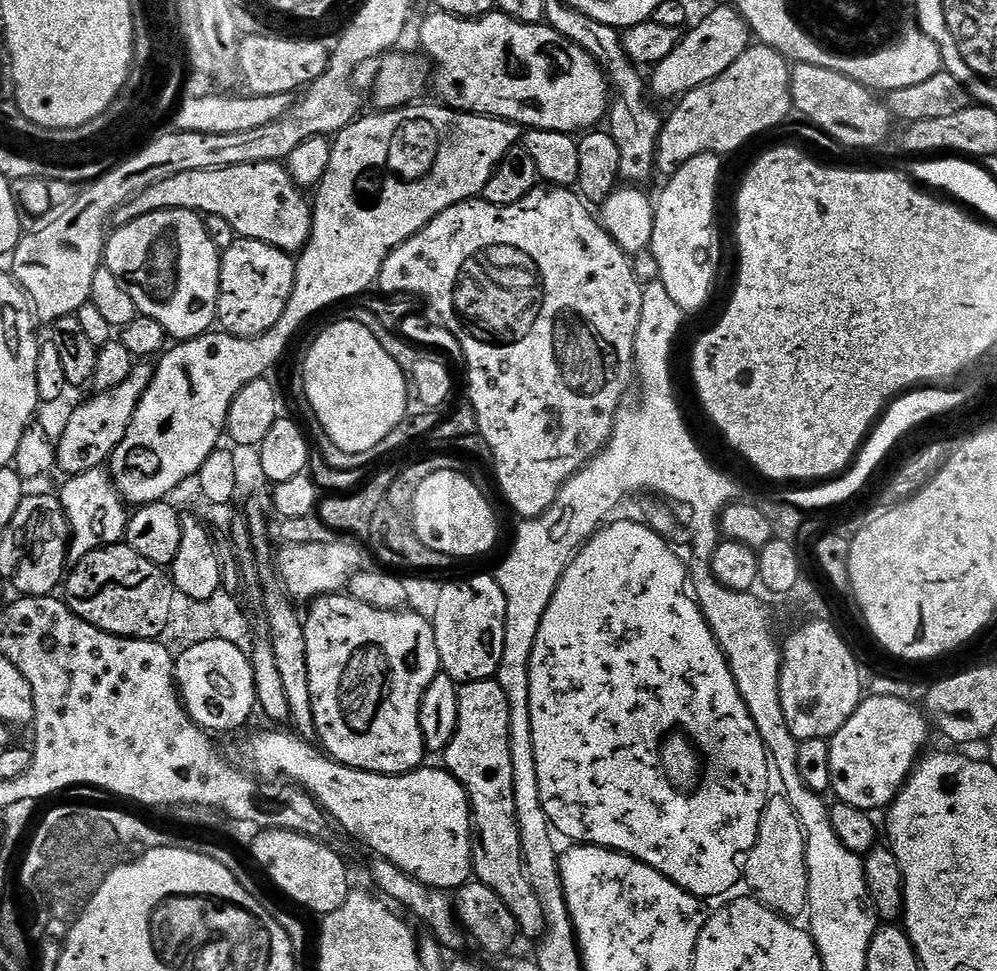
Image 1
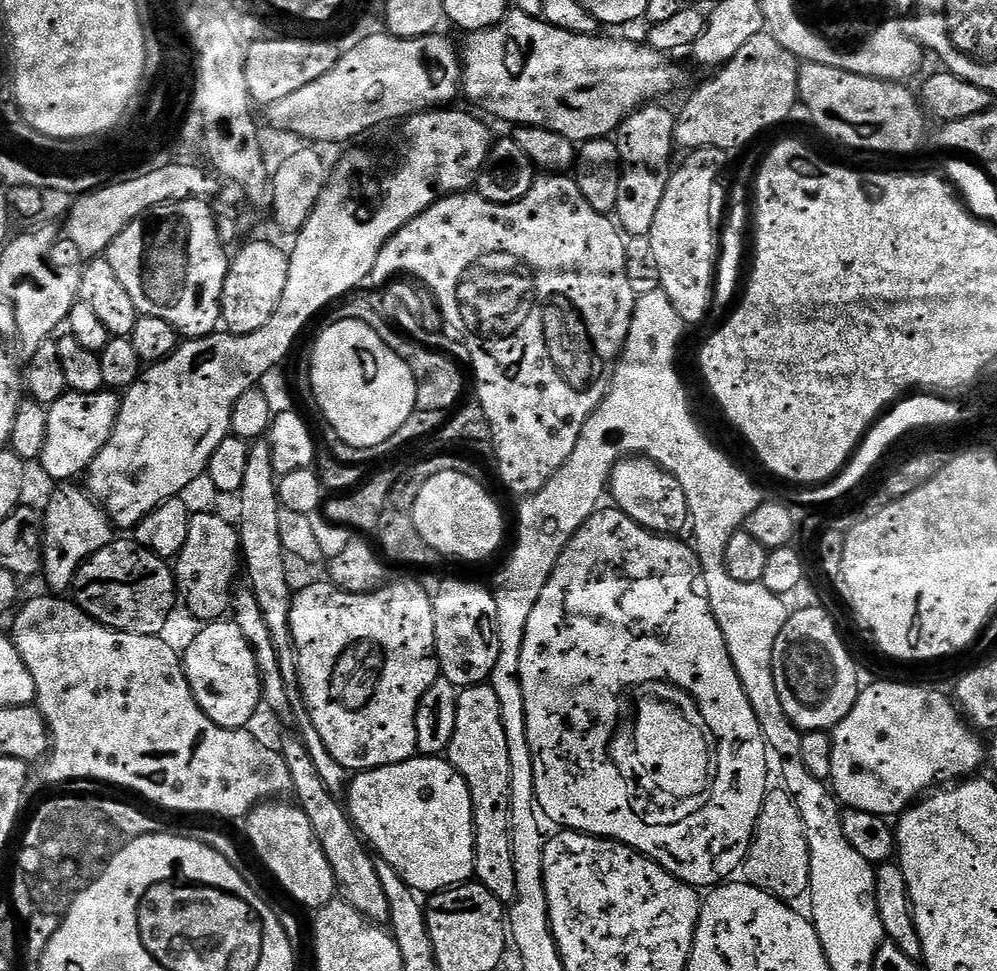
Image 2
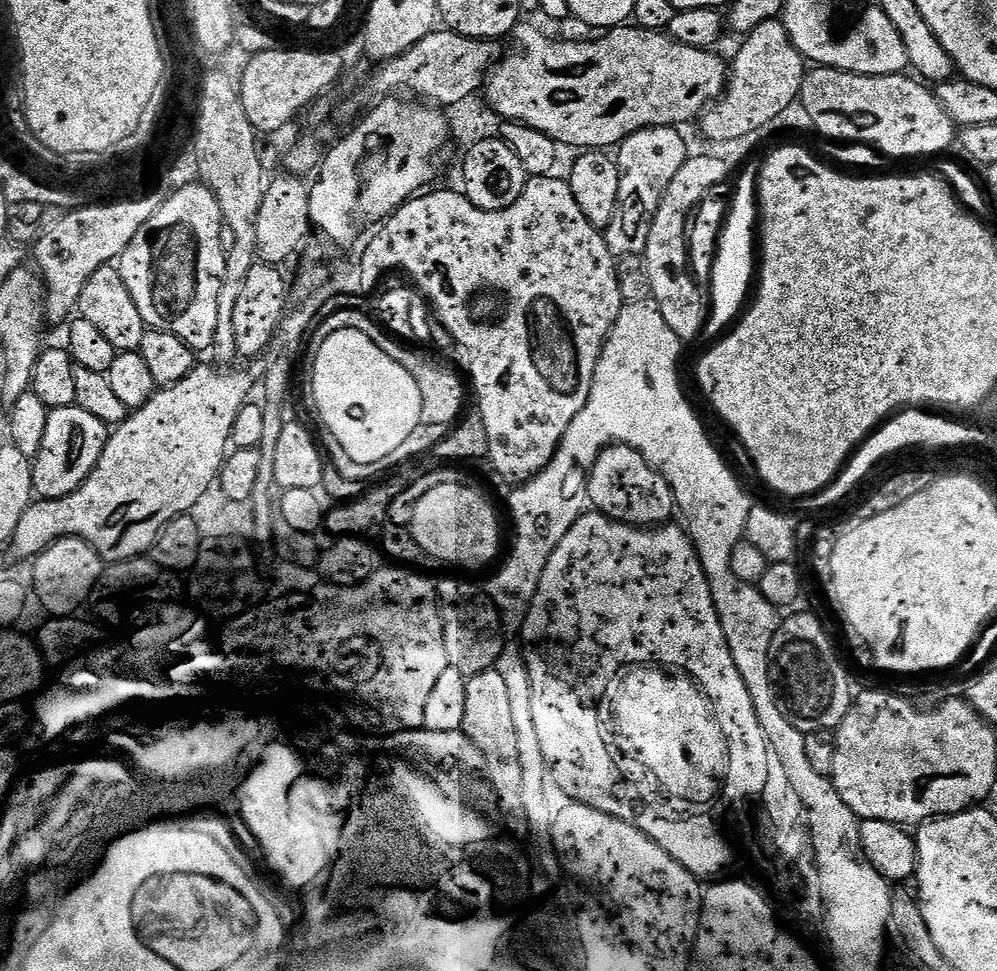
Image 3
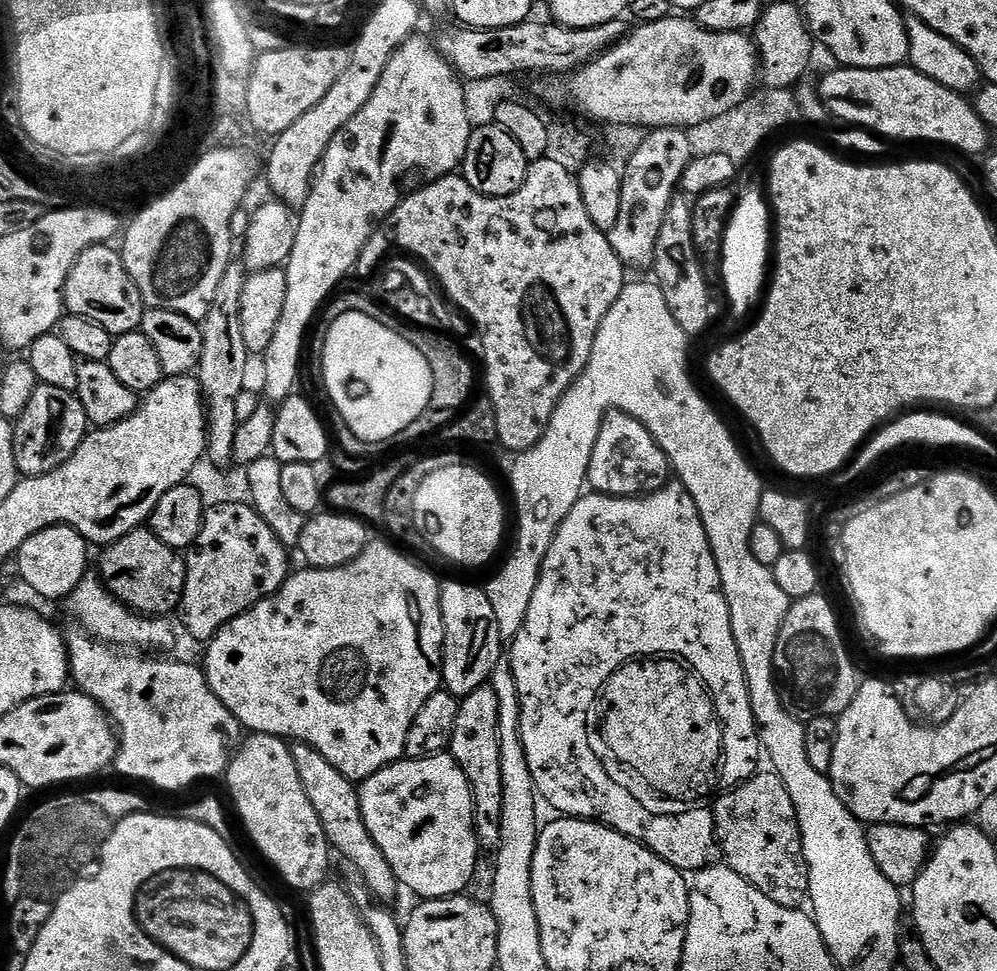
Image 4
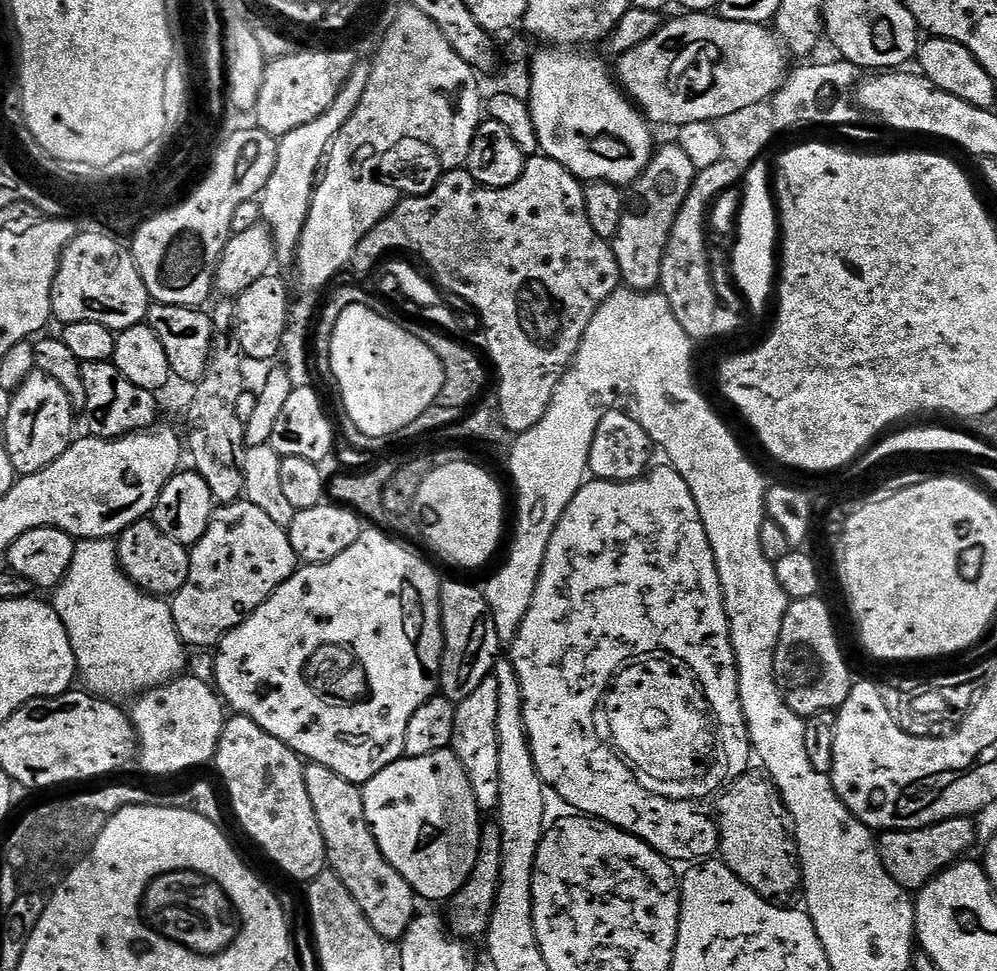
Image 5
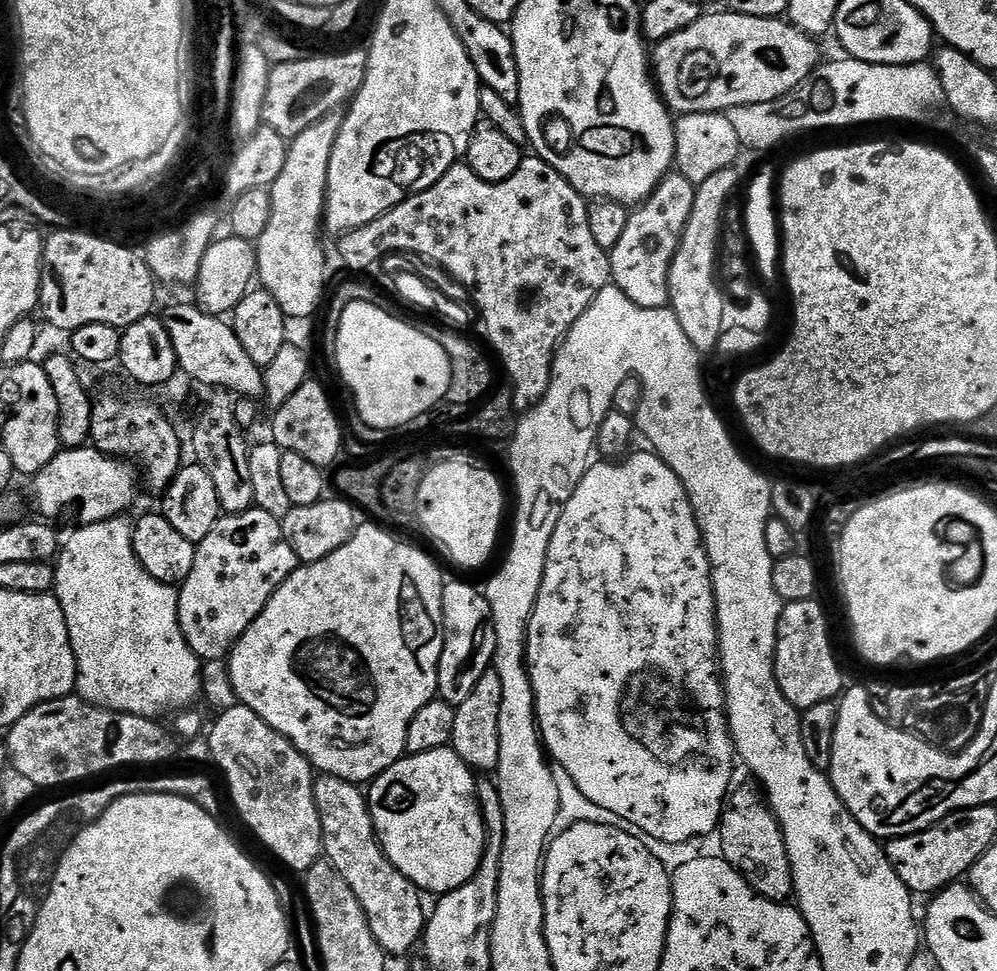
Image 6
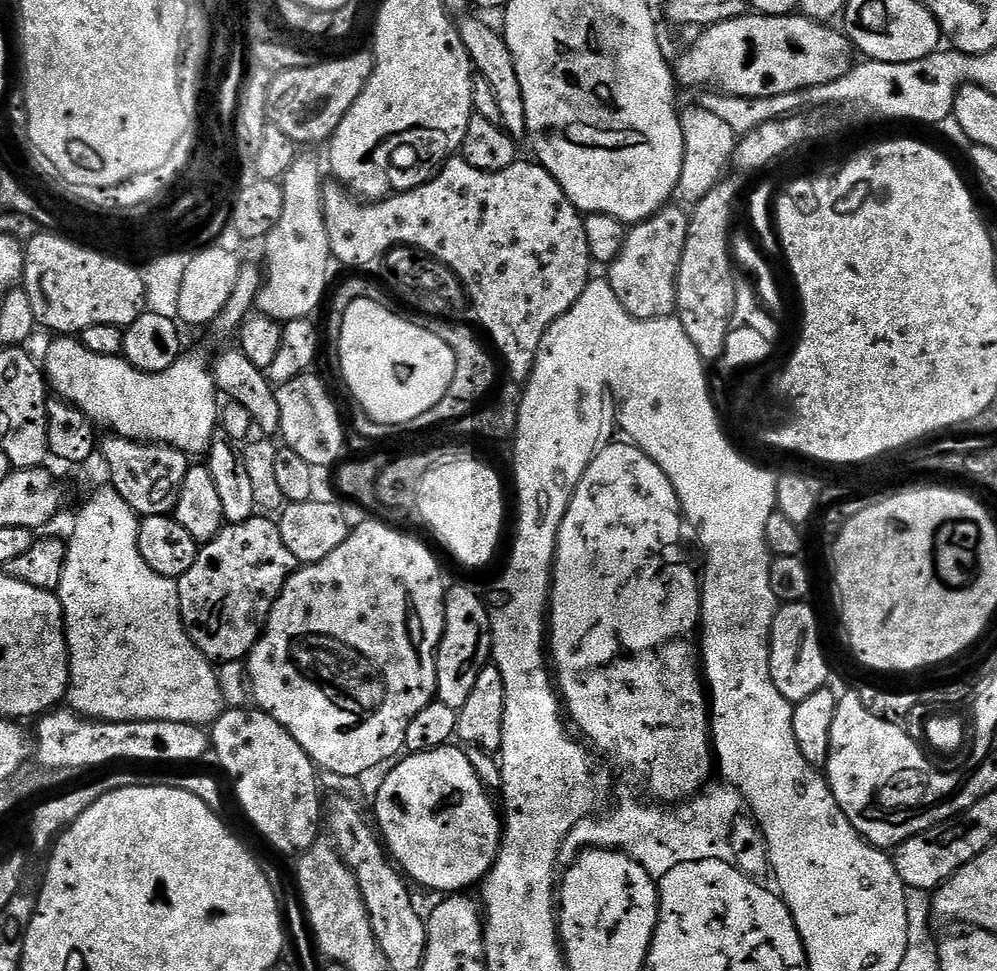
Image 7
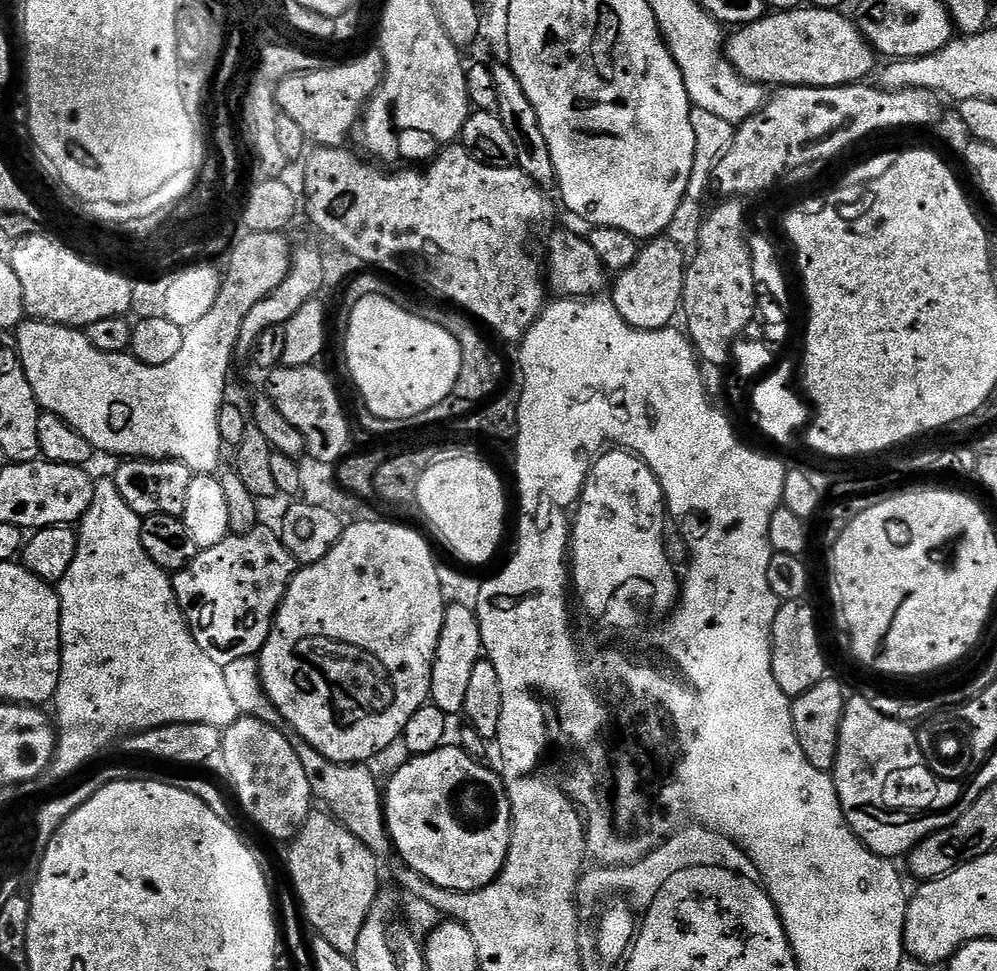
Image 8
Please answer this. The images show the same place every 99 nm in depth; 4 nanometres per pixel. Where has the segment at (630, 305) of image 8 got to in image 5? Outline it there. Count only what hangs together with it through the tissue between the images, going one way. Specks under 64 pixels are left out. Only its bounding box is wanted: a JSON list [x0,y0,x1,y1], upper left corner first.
[610,142,697,292]

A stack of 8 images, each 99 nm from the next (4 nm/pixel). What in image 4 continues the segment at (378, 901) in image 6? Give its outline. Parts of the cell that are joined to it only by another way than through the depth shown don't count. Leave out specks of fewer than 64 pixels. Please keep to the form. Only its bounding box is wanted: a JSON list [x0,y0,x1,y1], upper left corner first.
[291,742,400,904]

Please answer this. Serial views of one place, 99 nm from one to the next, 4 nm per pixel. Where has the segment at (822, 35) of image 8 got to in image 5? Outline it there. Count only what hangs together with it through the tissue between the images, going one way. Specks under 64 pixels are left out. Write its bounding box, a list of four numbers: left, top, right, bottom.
[614,12,790,125]

